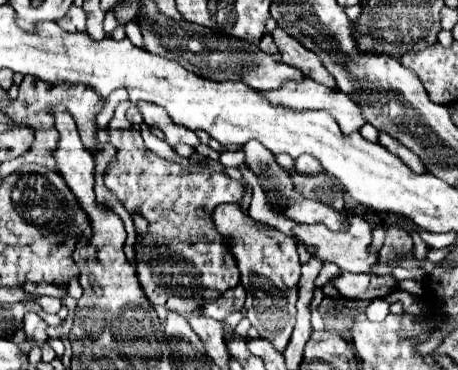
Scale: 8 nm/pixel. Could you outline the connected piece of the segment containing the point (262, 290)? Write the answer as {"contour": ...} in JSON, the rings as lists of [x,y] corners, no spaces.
{"contour":[[[241,201],[217,205],[213,209],[213,223],[215,229],[223,235],[241,271],[241,285],[247,291],[247,319],[259,331],[259,337],[269,339],[279,351],[283,351],[295,327],[295,303],[299,297],[297,283],[301,275],[301,263],[295,241],[279,229],[249,217],[243,211]]]}

